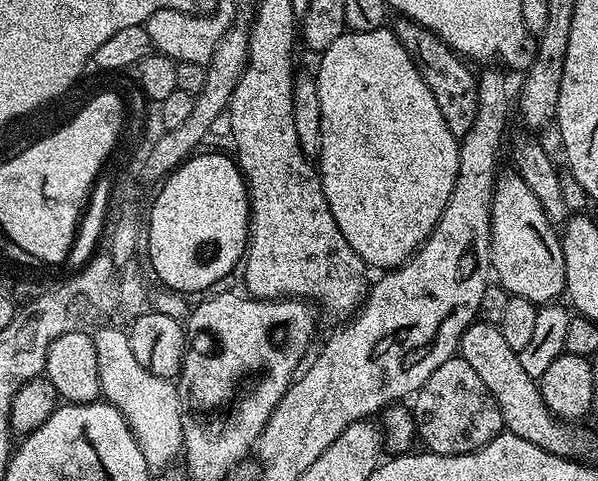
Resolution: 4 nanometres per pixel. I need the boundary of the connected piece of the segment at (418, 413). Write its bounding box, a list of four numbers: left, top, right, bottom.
[410,354,505,454]

